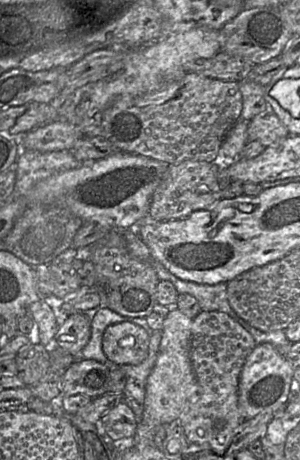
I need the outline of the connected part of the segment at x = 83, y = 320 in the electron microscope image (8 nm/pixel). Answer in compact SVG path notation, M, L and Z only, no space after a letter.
M75 312L70 314L58 327L55 339L59 347L79 359L82 349L91 336L91 313Z

